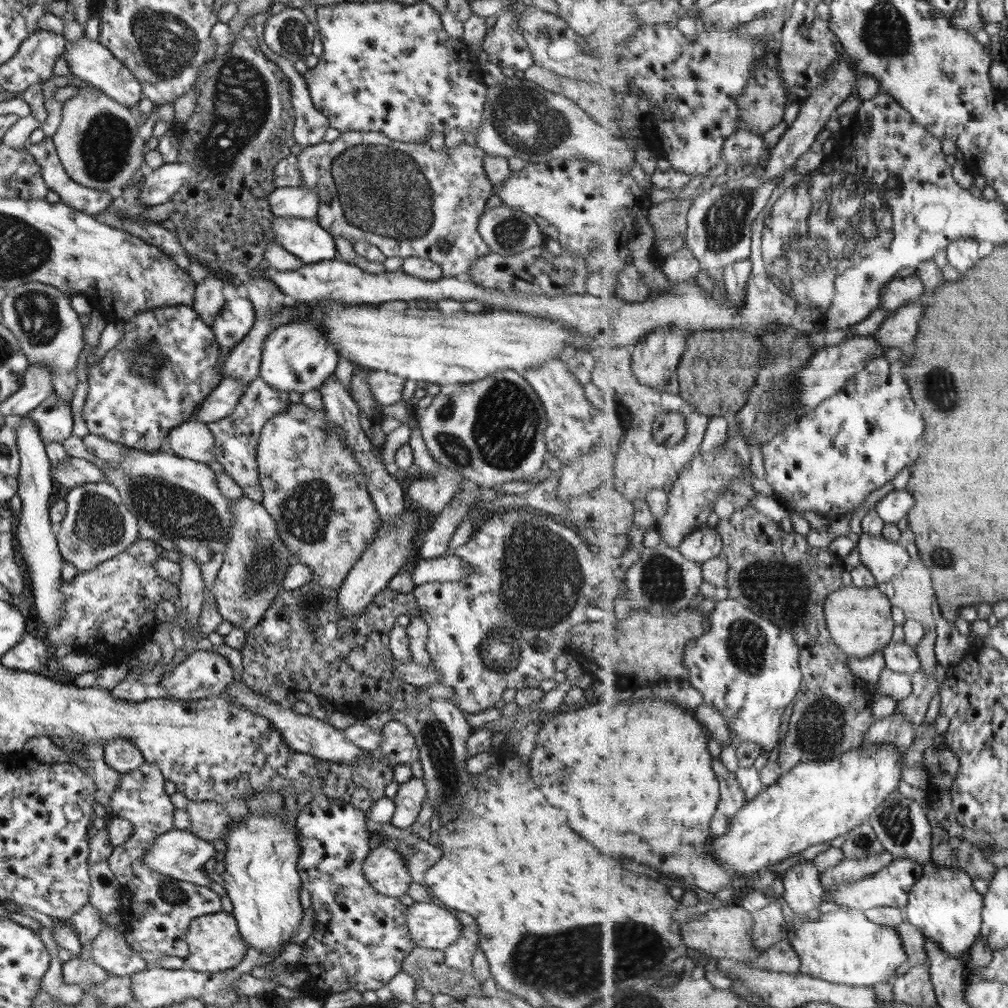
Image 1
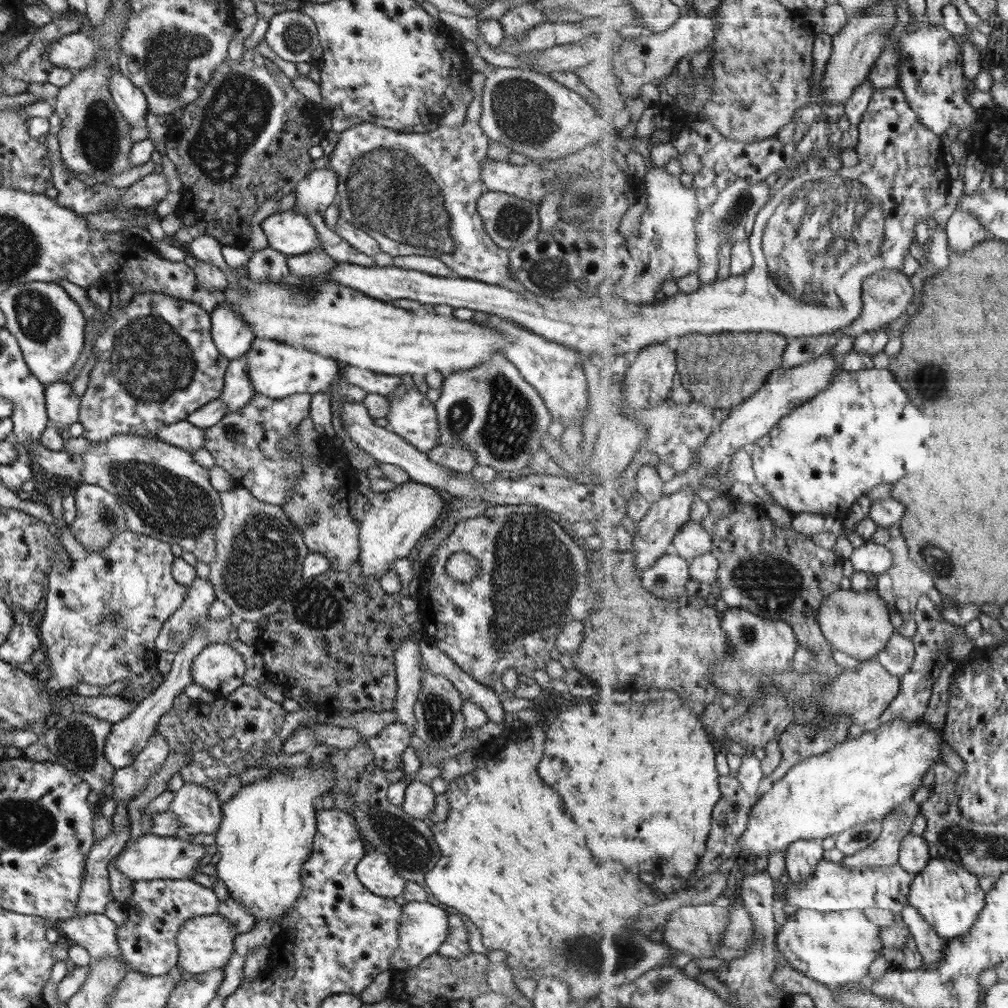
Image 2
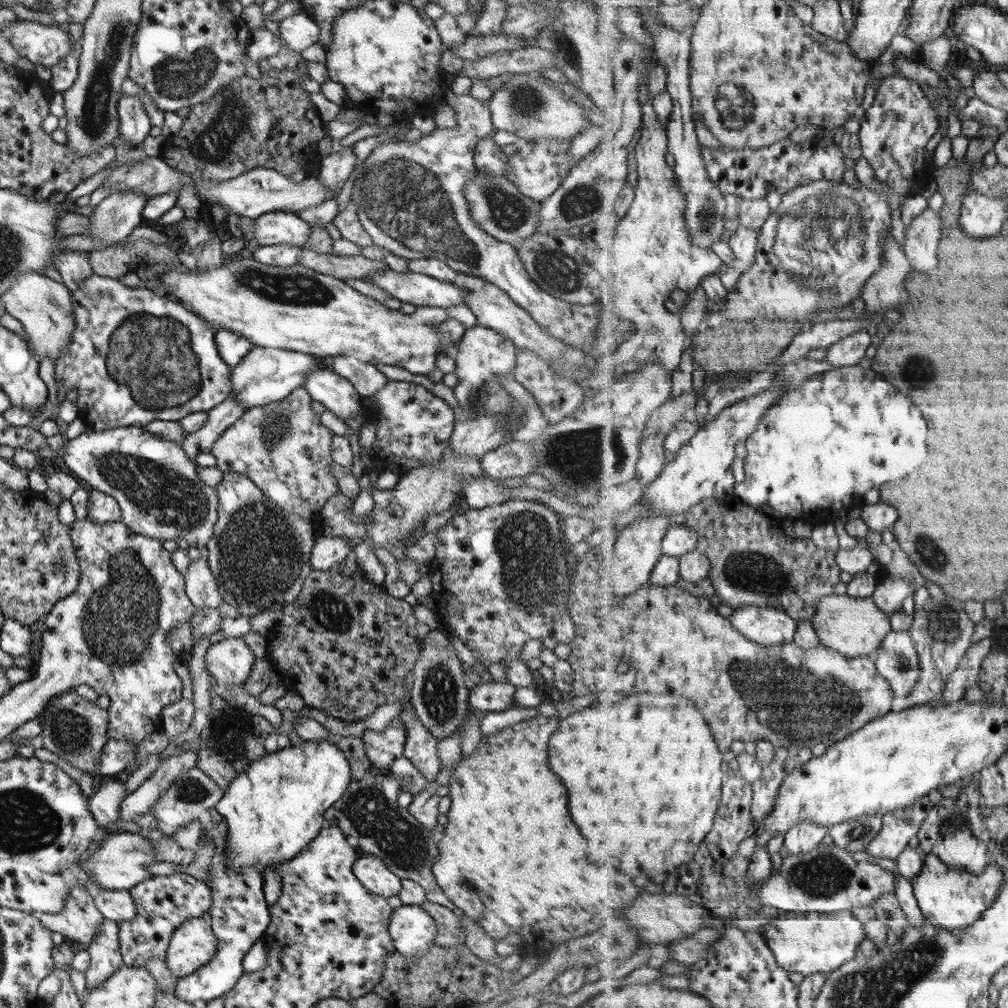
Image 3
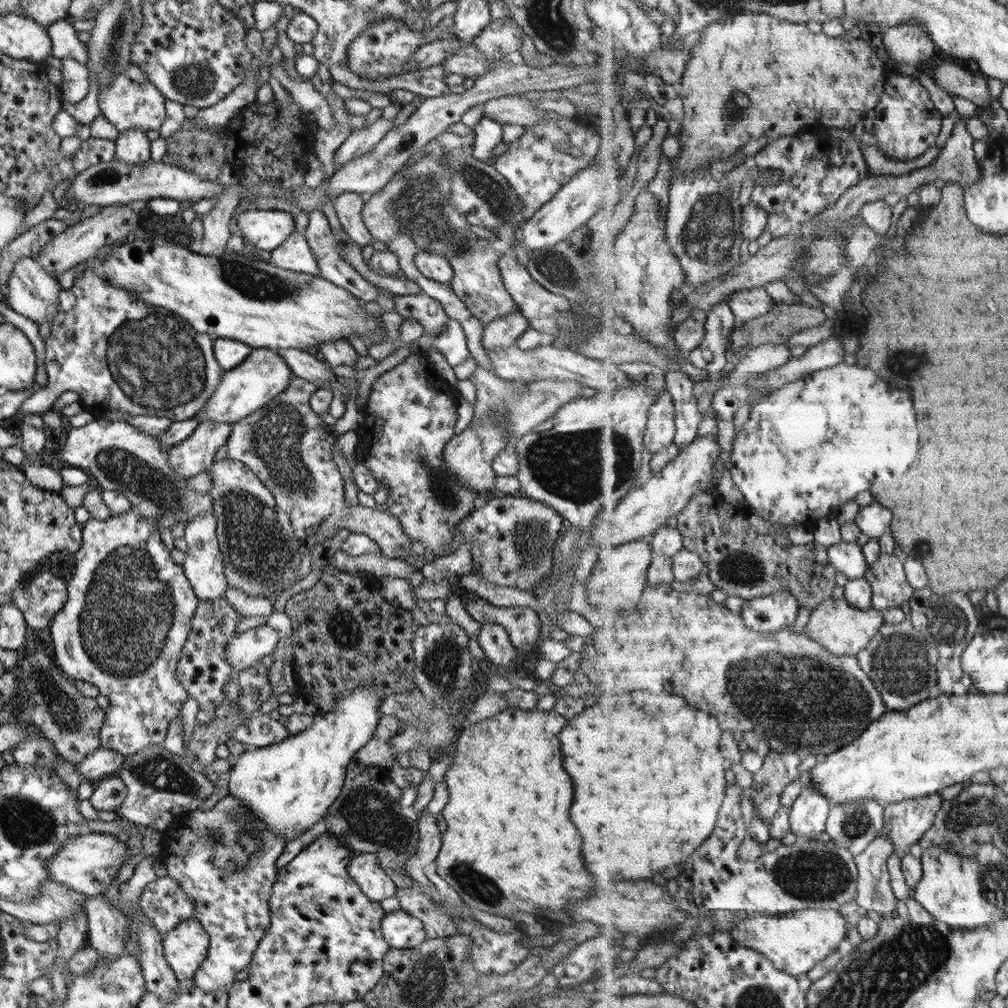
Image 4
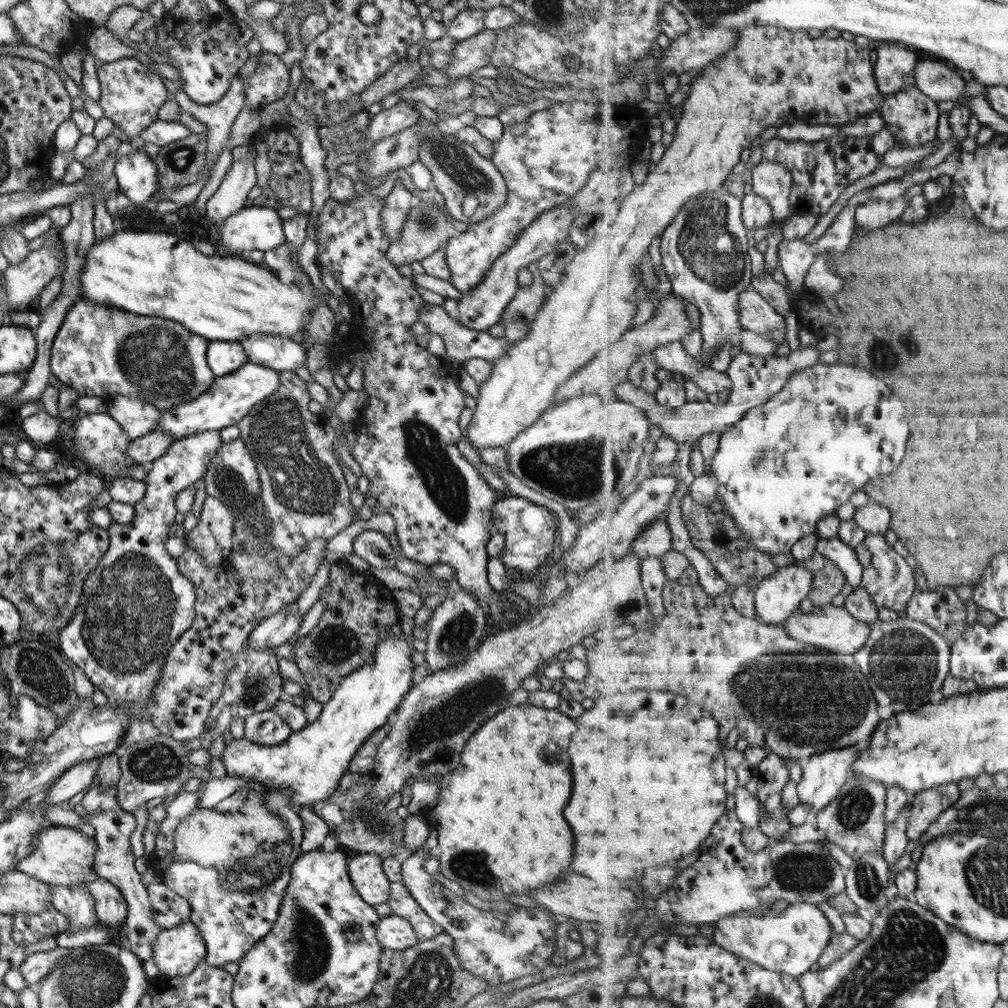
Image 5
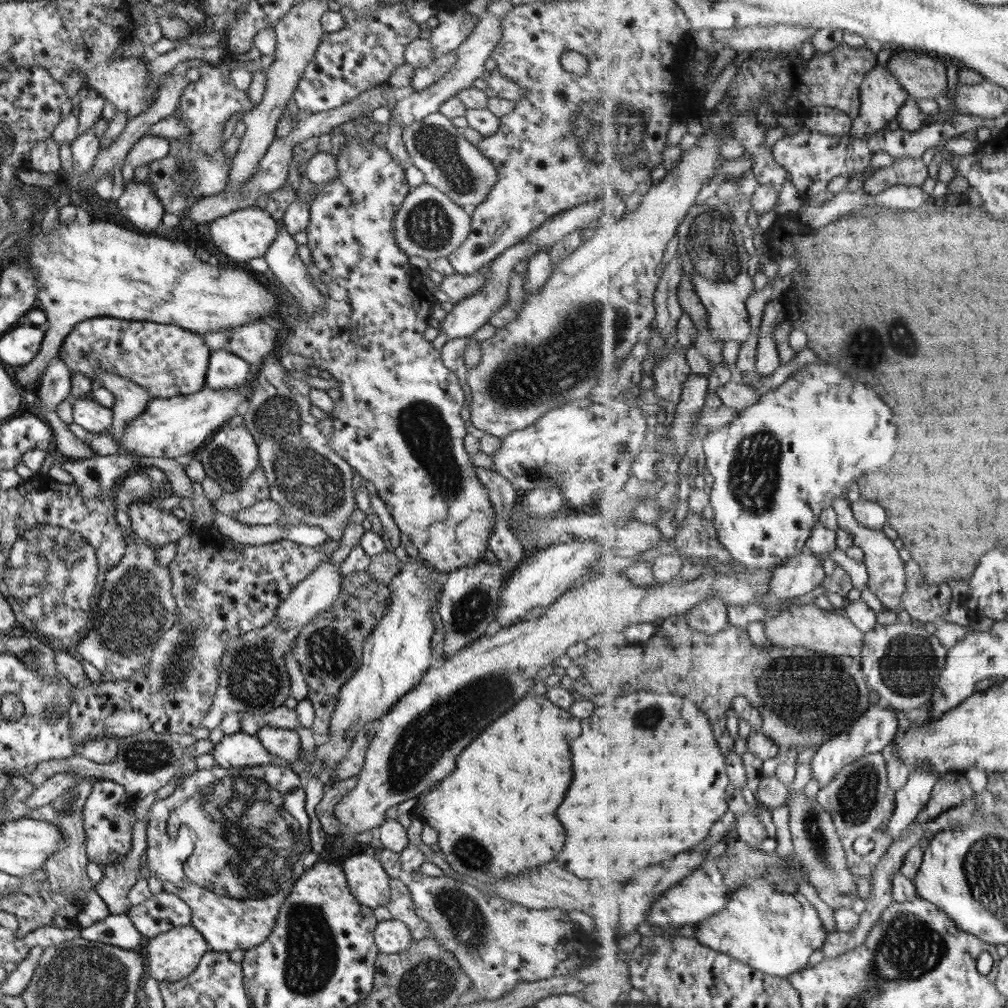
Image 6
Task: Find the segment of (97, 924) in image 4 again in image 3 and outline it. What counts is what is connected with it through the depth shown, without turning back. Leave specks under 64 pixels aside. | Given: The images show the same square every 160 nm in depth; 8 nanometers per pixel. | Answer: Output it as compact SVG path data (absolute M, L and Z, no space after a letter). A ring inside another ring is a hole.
M103 918L95 939L91 940L85 950L90 958L90 964L85 970L85 990L91 991L105 982L111 974L122 965L119 953L119 939L117 939L117 923Z

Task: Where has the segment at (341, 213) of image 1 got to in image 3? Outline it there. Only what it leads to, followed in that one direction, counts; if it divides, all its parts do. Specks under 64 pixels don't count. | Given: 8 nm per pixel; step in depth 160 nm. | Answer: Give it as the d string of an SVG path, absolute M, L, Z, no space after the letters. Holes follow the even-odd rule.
M471 96L455 98L455 116L457 127L454 129L433 129L429 135L421 135L416 142L378 139L374 148L364 160L354 164L355 179L351 184L350 200L357 208L356 215L362 229L370 237L374 246L385 248L405 260L433 257L444 262L456 273L465 272L478 276L499 290L502 290L519 308L553 338L563 344L570 344L585 353L590 362L607 350L615 352L616 346L605 346L596 340L597 308L585 309L573 305L543 292L526 273L516 255L515 246L496 240L471 218L468 202L463 194L463 187L474 177L473 153L475 145L487 135L492 134L488 102L475 100Z

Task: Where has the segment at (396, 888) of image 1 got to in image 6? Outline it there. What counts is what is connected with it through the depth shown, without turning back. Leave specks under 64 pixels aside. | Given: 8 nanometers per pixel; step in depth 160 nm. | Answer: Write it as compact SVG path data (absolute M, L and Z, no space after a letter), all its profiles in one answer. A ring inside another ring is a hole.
M373 852L348 855L339 865L344 872L349 892L359 904L371 909L387 905L389 878Z

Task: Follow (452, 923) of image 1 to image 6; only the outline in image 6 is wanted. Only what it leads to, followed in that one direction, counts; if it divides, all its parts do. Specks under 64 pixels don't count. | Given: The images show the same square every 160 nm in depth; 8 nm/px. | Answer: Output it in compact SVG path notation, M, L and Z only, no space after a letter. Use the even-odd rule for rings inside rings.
M395 919L377 923L373 931L373 939L379 954L385 955L405 951L413 940L405 924Z

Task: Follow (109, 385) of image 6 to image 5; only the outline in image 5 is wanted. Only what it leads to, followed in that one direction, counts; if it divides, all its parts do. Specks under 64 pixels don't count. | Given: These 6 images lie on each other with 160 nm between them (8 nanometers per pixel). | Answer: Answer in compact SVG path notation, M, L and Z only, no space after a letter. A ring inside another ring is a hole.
M122 394L108 403L107 413L130 441L152 432L160 419L160 411L152 404Z

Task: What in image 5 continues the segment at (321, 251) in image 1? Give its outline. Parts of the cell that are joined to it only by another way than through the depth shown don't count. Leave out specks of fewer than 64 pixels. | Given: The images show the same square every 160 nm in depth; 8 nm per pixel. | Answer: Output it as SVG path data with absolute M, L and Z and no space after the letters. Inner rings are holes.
M243 207L218 227L223 254L245 256L250 250L271 250L283 244L282 219L271 207Z

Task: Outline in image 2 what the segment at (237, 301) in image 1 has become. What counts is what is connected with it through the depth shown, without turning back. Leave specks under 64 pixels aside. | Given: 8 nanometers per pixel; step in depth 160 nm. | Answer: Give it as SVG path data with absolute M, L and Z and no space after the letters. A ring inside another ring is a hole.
M219 301L208 315L210 335L219 354L230 361L249 350L254 339L251 327L225 301Z

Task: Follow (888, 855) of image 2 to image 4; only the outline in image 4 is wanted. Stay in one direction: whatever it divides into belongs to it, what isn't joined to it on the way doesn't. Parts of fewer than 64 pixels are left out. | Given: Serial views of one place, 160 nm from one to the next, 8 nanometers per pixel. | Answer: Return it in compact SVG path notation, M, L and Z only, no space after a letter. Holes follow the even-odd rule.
M934 794L886 804L884 824L890 826L890 839L894 848L908 851L915 842L919 843L933 826L937 813L944 805L943 801L940 795Z

